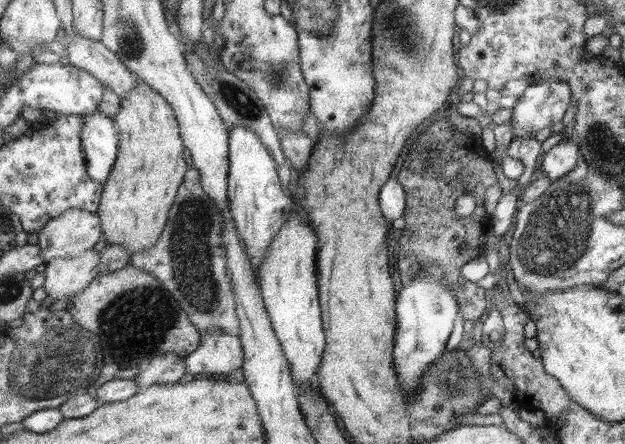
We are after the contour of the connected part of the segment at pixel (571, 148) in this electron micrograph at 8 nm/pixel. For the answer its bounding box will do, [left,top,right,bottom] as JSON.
[541,141,580,181]

